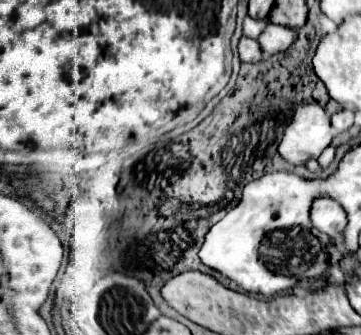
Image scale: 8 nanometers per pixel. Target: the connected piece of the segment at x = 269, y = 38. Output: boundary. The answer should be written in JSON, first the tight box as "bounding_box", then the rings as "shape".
{"bounding_box":[259,23,297,55],"shape":[[[269,23],[265,31],[259,35],[259,45],[261,45],[263,55],[273,55],[273,53],[285,51],[295,41],[295,37],[297,33],[293,29]]]}

